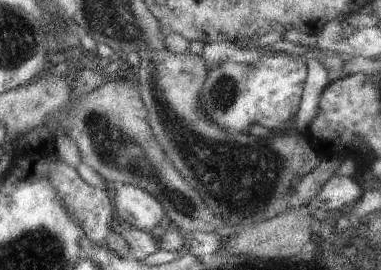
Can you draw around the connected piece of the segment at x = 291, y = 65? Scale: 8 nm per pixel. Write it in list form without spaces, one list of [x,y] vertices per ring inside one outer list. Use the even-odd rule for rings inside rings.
[[[283,52],[269,54],[250,64],[223,61],[207,70],[197,107],[225,133],[247,133],[249,125],[265,127],[271,133],[291,128],[305,81],[305,58]]]

